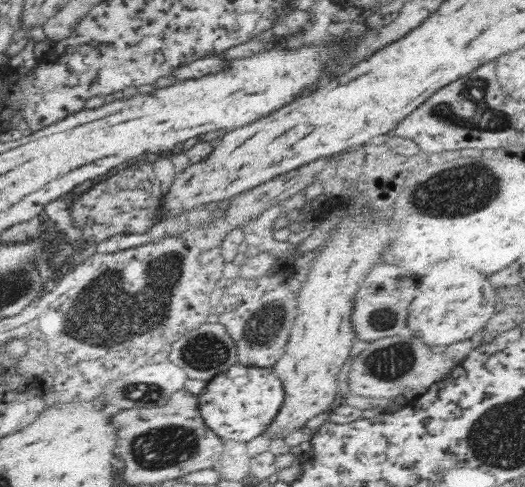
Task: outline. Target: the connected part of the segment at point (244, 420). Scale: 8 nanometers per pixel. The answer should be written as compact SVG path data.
M234 365L226 373L216 375L200 393L198 405L200 405L200 415L206 421L206 425L218 435L224 437L222 441L236 441L236 445L246 451L250 451L257 446L260 433L268 429L272 419L276 417L278 409L282 407L284 401L284 389L280 379L274 375L272 369L262 369L262 367L244 367L244 365Z

